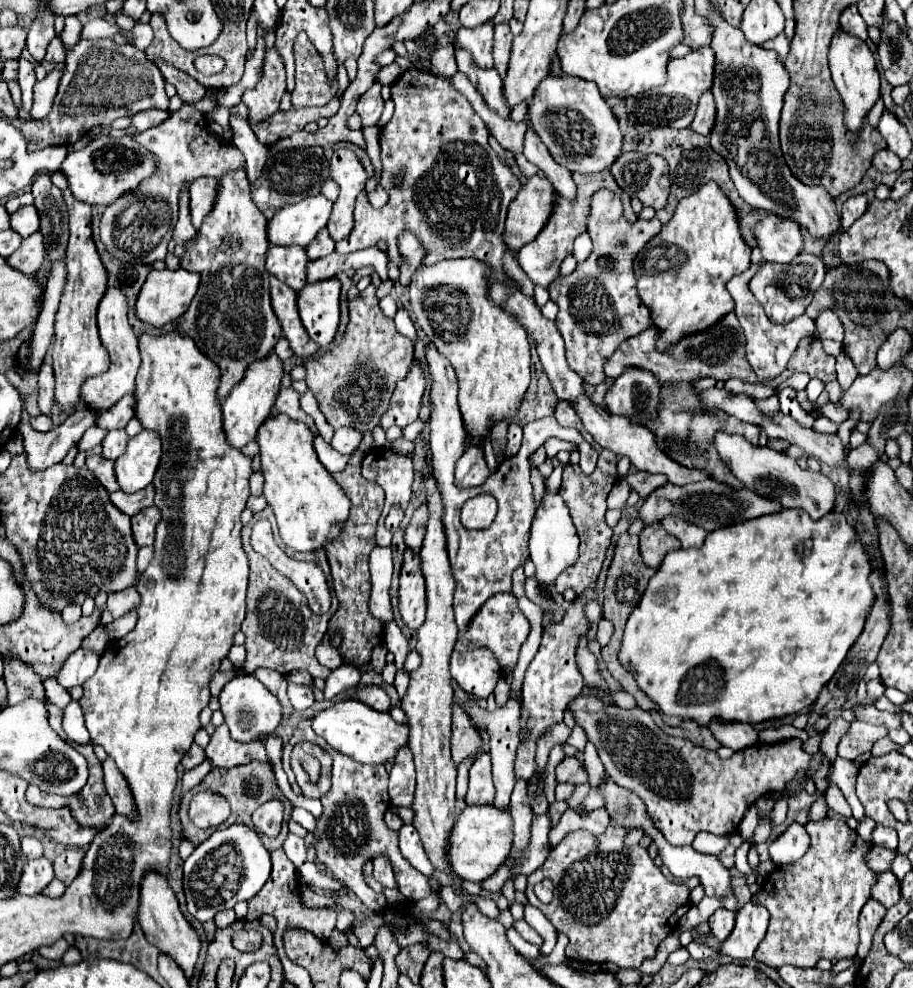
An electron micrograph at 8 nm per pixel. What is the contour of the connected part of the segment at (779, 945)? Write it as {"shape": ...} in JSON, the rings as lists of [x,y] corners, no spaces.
{"shape":[[[828,817],[818,823],[808,823],[806,831],[812,839],[808,853],[796,863],[776,867],[776,871],[766,877],[762,891],[754,895],[754,901],[770,911],[768,931],[758,945],[754,957],[770,967],[782,967],[786,963],[796,967],[814,967],[818,957],[854,957],[858,947],[858,915],[870,897],[870,889],[878,881],[878,875],[868,867],[866,861],[866,855],[872,847],[854,829],[850,829],[844,819]]]}

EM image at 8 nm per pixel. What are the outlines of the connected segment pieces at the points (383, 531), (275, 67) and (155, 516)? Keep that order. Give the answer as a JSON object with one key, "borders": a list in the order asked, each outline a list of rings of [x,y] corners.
{"borders":[[[[370,449],[362,461],[364,479],[378,483],[386,493],[386,503],[380,515],[375,540],[377,545],[390,545],[392,533],[385,527],[384,520],[392,507],[406,509],[412,497],[414,483],[414,461],[410,455],[398,455],[390,449]]],[[[276,49],[266,51],[264,57],[264,77],[258,81],[254,89],[248,89],[242,95],[242,103],[250,109],[248,121],[260,123],[270,119],[278,107],[280,99],[286,91],[286,73],[284,73],[284,63]]],[[[148,507],[146,511],[140,511],[138,515],[132,517],[132,531],[134,531],[134,539],[140,547],[144,545],[154,545],[154,533],[156,533],[156,525],[162,519],[160,509]]]]}

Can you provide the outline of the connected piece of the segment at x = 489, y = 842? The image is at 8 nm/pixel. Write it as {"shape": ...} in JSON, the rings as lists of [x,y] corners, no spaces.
{"shape":[[[494,805],[484,807],[466,807],[458,821],[454,823],[454,831],[450,837],[450,863],[456,875],[462,875],[466,881],[486,881],[492,877],[508,859],[512,851],[512,815],[510,809],[498,809]]]}

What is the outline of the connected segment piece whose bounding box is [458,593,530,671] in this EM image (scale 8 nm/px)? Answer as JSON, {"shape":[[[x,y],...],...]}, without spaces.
{"shape":[[[506,593],[506,595],[494,595],[494,599],[490,599],[490,603],[482,605],[482,611],[478,611],[478,617],[474,617],[474,623],[470,623],[468,631],[458,635],[460,643],[474,643],[474,647],[490,647],[502,669],[510,671],[516,665],[518,659],[518,651],[520,645],[526,641],[530,633],[530,623],[526,619],[526,615],[520,611],[518,607],[518,599],[514,593]]]}

